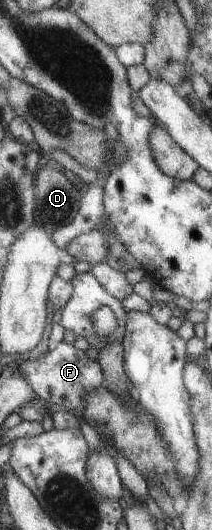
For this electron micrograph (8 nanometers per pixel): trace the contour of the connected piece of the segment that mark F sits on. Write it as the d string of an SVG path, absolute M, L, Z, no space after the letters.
M70 336L53 345L44 357L34 361L18 361L22 375L30 382L38 400L46 400L64 410L81 412L83 395L96 388L104 388L105 373L98 359L90 359L86 351L74 347Z

